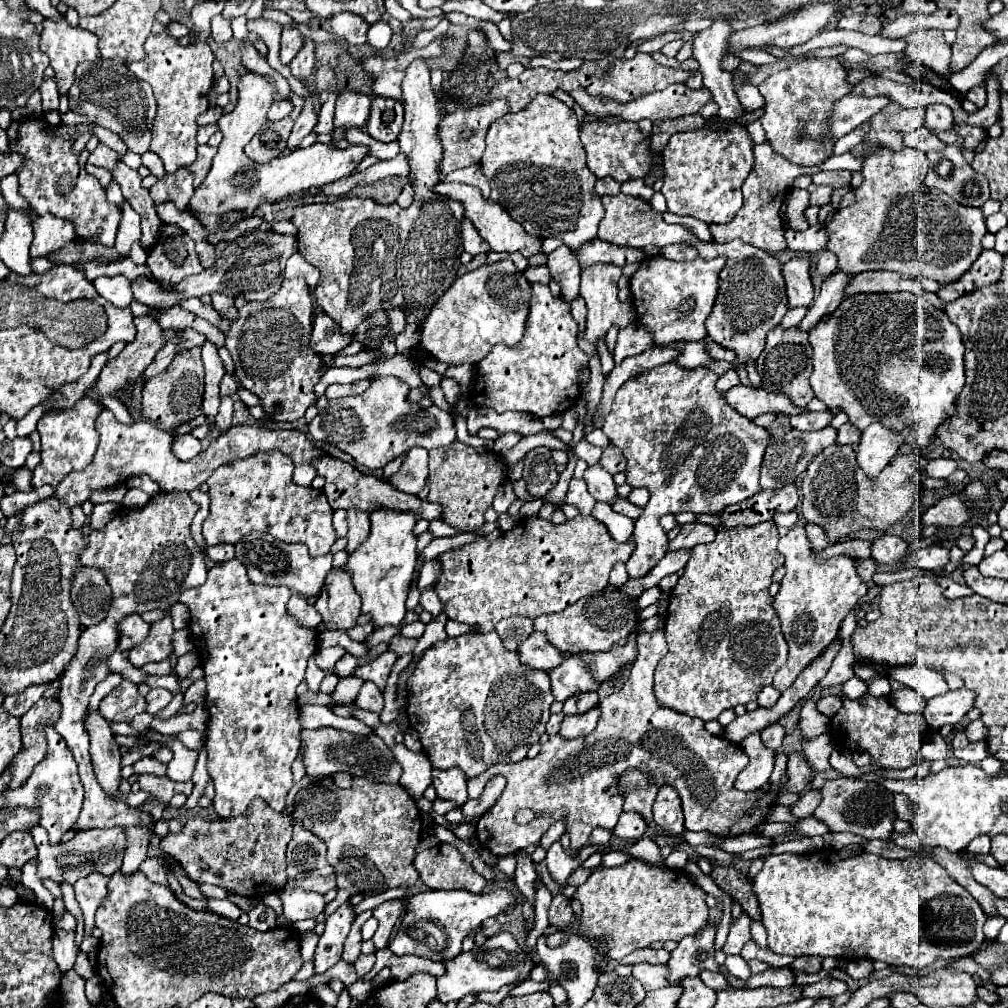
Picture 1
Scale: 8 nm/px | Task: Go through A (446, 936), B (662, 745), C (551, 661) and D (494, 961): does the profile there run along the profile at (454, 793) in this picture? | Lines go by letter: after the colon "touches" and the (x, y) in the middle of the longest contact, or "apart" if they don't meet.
A: apart
B: touches (467, 788)
C: apart
D: apart

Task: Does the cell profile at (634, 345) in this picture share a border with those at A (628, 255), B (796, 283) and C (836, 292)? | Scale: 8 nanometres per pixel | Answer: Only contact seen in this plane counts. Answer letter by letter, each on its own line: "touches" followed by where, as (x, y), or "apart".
A: apart
B: apart
C: apart

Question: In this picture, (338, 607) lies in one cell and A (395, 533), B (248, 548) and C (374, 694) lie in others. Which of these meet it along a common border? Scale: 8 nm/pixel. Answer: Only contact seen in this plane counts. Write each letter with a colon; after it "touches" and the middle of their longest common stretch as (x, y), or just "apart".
A: touches (354, 589)
B: touches (323, 581)
C: apart

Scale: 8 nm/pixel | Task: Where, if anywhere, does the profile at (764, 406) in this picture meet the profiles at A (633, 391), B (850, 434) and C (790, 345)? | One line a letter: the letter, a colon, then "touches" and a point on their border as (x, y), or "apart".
A: touches (735, 408)
B: apart
C: touches (786, 394)

